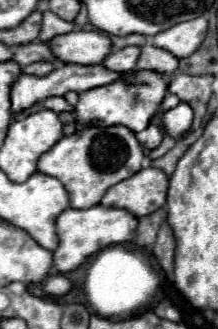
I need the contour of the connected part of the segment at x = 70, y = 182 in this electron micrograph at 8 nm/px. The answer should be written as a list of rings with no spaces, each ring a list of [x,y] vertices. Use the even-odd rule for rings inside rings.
[[[85,127],[83,131],[61,137],[47,153],[39,157],[37,169],[63,183],[69,193],[69,205],[73,209],[89,209],[99,205],[105,191],[119,181],[131,177],[141,169],[143,147],[135,139],[135,133],[127,127]]]

